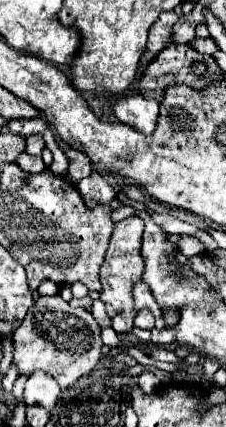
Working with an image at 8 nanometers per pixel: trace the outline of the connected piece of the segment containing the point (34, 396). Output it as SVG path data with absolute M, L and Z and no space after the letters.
M37 370L27 378L23 396L27 406L43 406L47 410L53 410L59 394L61 394L61 388L57 386L55 378L45 374L43 370Z

